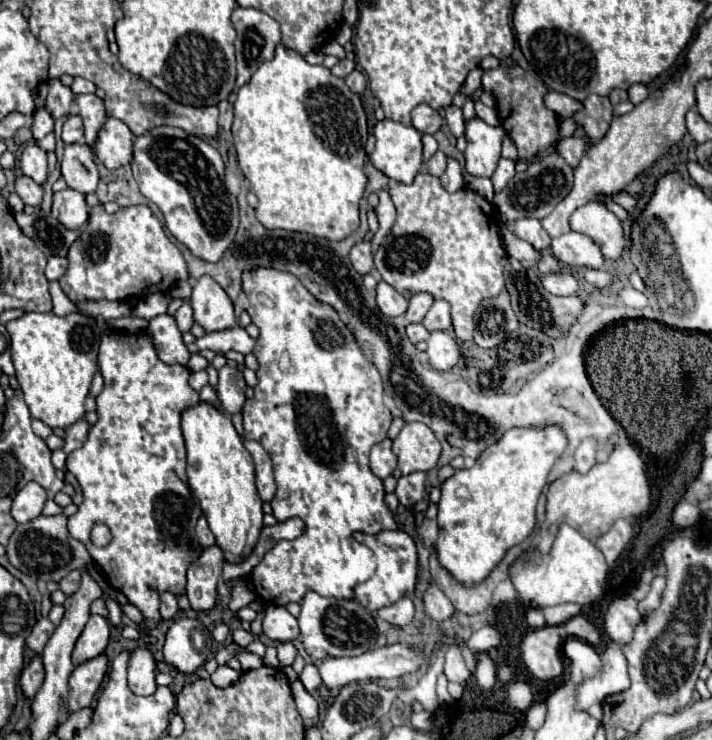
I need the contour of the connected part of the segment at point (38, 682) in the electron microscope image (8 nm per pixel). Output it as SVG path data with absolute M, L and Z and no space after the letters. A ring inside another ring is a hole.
M36 656L36 658L22 670L20 688L22 688L22 692L24 692L26 698L34 698L34 694L38 692L38 688L42 686L42 682L44 682L44 666L42 666L40 656Z

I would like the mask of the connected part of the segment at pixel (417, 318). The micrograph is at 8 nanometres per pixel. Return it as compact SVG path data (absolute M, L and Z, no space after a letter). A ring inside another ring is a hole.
M416 294L416 296L412 296L404 318L408 322L422 322L422 318L426 316L428 308L432 306L432 302L434 302L434 298L430 294Z

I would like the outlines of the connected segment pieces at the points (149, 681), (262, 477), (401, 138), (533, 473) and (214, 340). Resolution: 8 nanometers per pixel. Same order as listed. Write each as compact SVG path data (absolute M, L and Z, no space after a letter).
M136 648L132 650L130 666L128 666L128 684L136 696L152 696L156 692L156 668L154 658L148 650Z
M244 440L244 448L252 454L254 466L256 466L256 486L262 502L270 502L276 492L276 482L274 482L274 470L272 470L272 460L266 454L266 450L252 440Z
M392 120L376 122L372 130L376 148L370 154L370 162L396 182L410 184L422 168L422 134Z
M546 424L542 428L510 428L500 440L486 448L476 464L468 470L458 470L442 484L442 498L438 502L440 534L436 550L440 564L454 574L454 578L466 586L480 584L504 558L506 550L520 544L536 526L536 504L542 488L548 482L548 474L554 462L568 446L568 438L558 424Z
M234 326L220 332L208 332L204 338L198 338L194 344L188 346L190 352L198 350L212 350L216 354L226 354L228 350L250 354L254 348L254 340L248 336L248 332L242 326Z

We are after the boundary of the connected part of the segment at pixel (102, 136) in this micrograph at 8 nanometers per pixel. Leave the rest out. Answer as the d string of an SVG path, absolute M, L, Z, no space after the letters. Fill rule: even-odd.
M108 118L94 142L94 152L98 160L108 168L116 170L132 160L132 142L134 134L120 120Z

